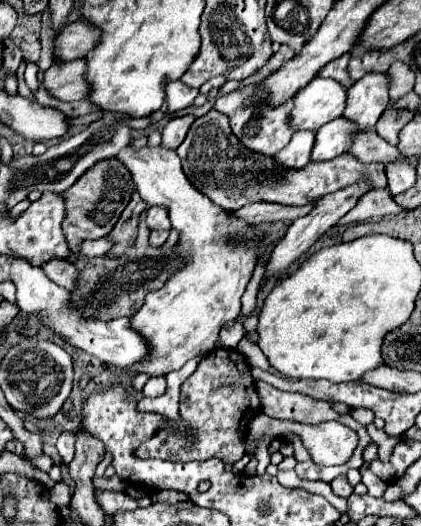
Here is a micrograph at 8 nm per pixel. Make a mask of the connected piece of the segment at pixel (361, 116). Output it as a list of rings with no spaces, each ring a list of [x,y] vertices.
[[[365,73],[349,87],[343,117],[355,121],[361,129],[373,129],[389,105],[389,85],[389,73]]]

